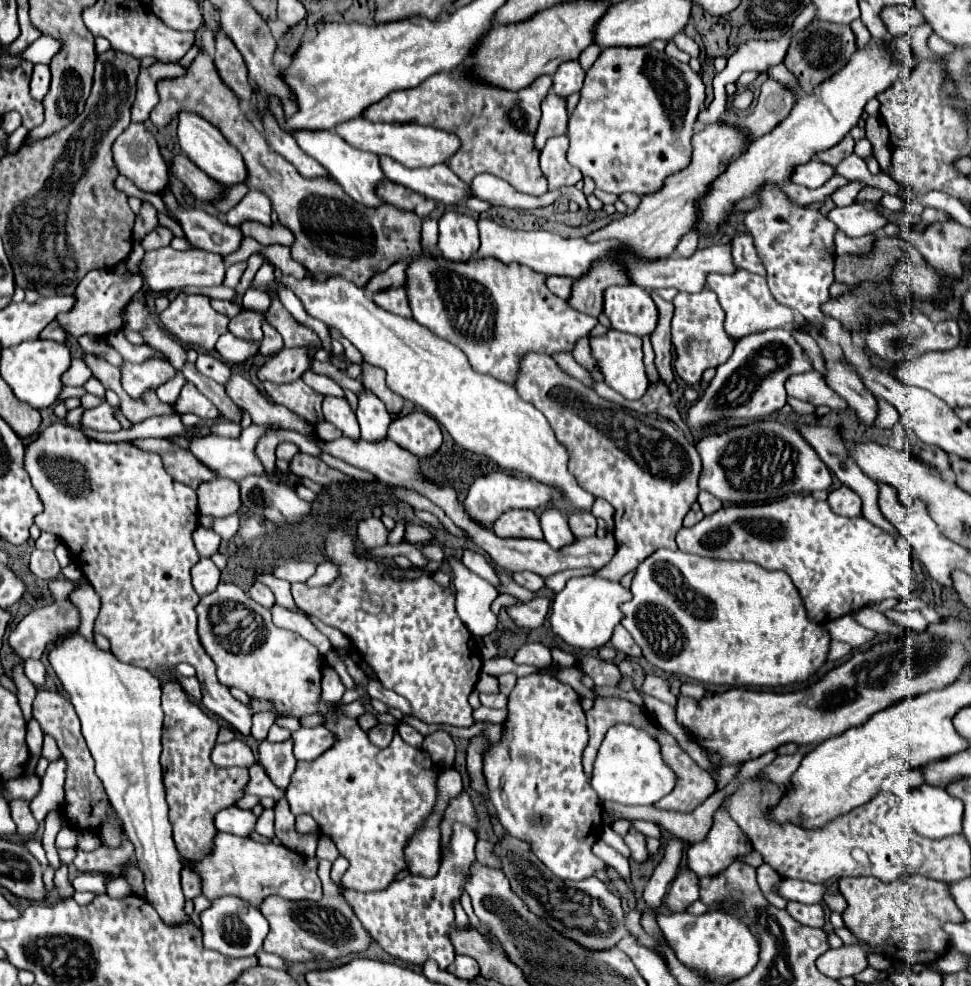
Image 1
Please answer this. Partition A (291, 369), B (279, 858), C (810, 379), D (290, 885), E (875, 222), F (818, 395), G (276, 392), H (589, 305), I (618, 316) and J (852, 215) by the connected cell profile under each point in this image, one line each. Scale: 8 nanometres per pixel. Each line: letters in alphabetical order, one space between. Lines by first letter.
A
B D
C F
E J
G
H
I

